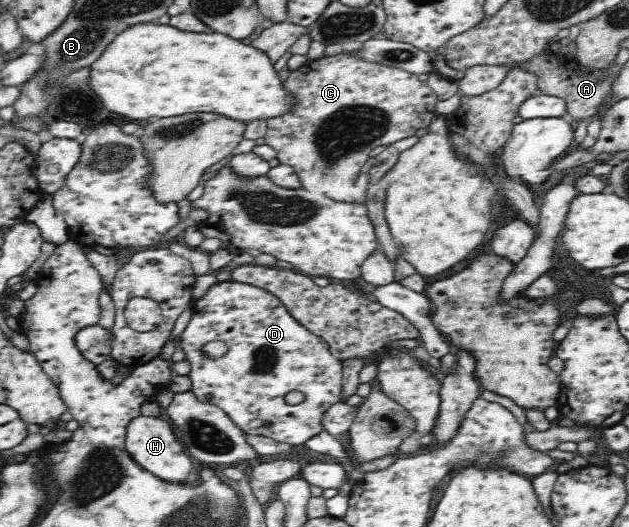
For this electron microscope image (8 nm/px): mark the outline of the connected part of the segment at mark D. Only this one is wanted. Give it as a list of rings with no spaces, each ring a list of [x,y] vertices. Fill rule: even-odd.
[[[235,281],[215,283],[196,302],[191,320],[179,335],[186,358],[191,362],[188,375],[193,393],[201,401],[221,408],[245,433],[266,436],[285,444],[303,445],[324,430],[321,417],[325,410],[343,401],[342,364],[333,356],[329,343],[301,325],[275,294],[257,285]],[[209,342],[227,344],[227,352],[215,358],[208,356],[203,348]],[[293,390],[303,392],[305,399],[297,405],[288,405],[285,396]],[[263,422],[271,422],[273,426],[265,429]]]

